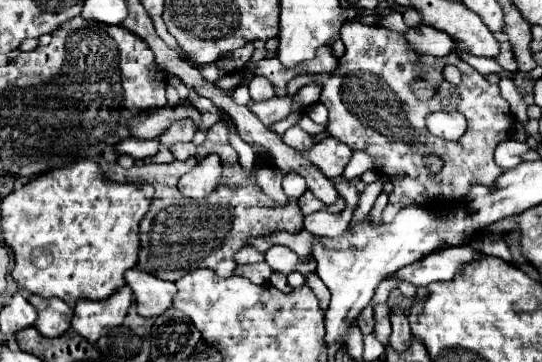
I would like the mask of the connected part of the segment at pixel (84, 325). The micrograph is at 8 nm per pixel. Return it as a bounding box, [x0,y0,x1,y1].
[73,284,133,342]

